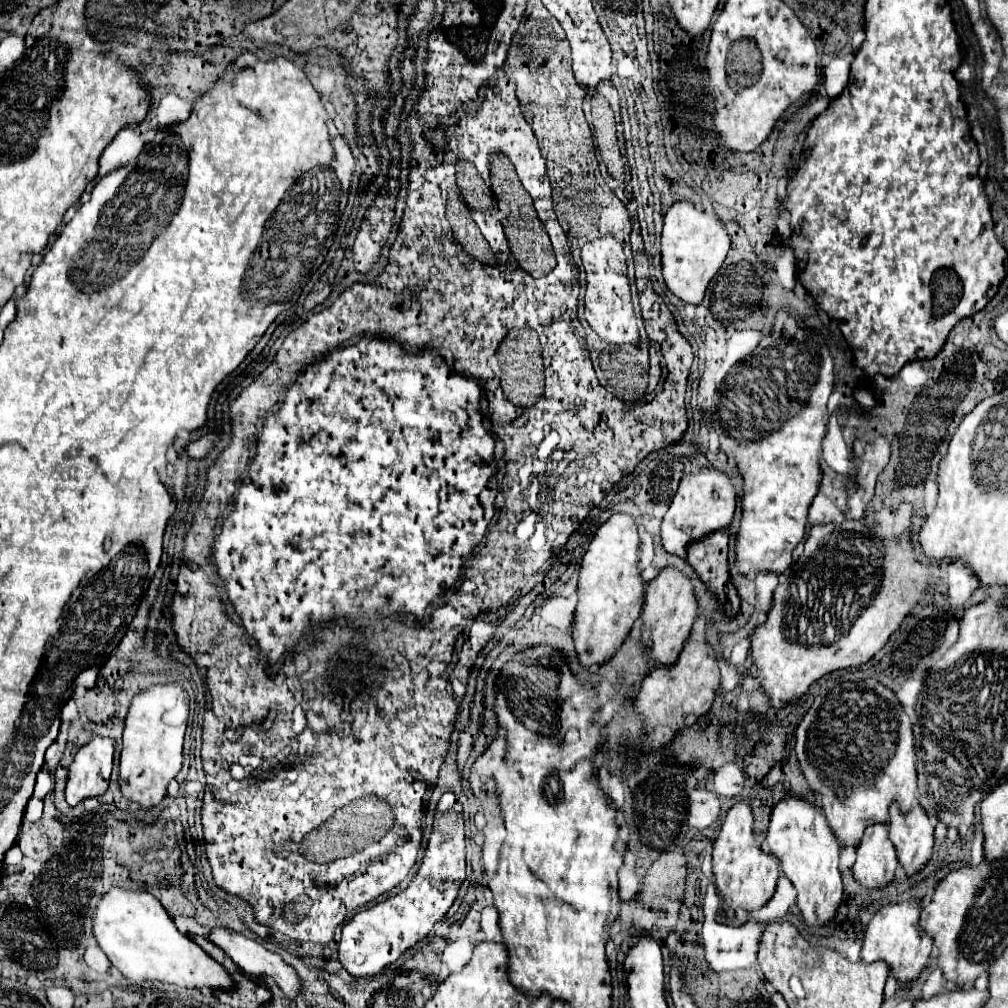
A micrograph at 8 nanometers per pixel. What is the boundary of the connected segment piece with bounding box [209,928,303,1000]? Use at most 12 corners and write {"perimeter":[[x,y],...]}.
{"perimeter":[[225,928],[217,944],[251,978],[273,978],[289,1000],[303,994],[301,978],[275,952]]}

